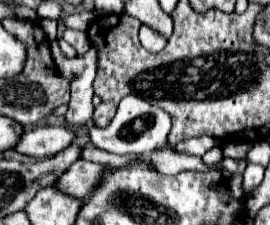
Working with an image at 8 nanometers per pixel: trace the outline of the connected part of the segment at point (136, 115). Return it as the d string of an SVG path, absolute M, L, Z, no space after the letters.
M127 95L121 99L119 109L115 119L109 123L109 127L99 129L99 127L89 127L89 137L91 143L103 151L109 153L117 153L117 155L149 155L157 149L171 149L175 153L187 153L187 155L195 155L201 157L205 151L209 151L211 147L215 147L213 137L193 137L187 141L179 141L177 145L173 145L169 141L169 131L171 131L171 119L169 115L161 109L155 107L153 103L147 103L145 99L139 99L137 95Z

